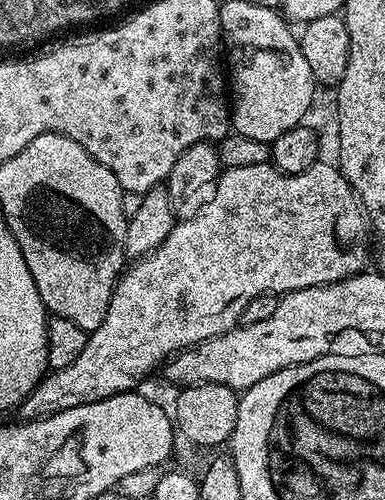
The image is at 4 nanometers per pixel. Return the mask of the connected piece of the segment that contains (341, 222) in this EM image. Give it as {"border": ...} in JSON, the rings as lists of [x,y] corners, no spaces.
{"border":[[[270,162],[257,164],[256,166],[236,166],[235,168],[225,169],[219,175],[218,183],[214,185],[208,199],[202,202],[207,202],[207,204],[199,203],[197,205],[199,208],[187,220],[179,219],[175,223],[173,230],[164,238],[164,242],[159,248],[154,249],[153,252],[144,257],[135,259],[131,263],[134,265],[131,268],[129,265],[123,271],[122,275],[118,277],[118,283],[114,285],[114,293],[110,299],[108,314],[104,314],[104,322],[100,322],[100,326],[96,326],[96,330],[87,335],[84,350],[76,357],[76,362],[72,362],[72,366],[55,368],[49,374],[43,376],[42,381],[28,394],[28,398],[24,398],[22,403],[18,405],[16,409],[17,415],[22,415],[19,417],[23,421],[40,420],[43,416],[51,416],[64,410],[72,410],[76,406],[100,402],[104,398],[112,398],[121,392],[137,389],[139,387],[138,380],[144,379],[157,364],[158,367],[165,365],[171,356],[183,352],[185,348],[191,348],[192,345],[200,344],[203,340],[211,340],[228,330],[239,327],[244,306],[248,306],[248,302],[252,302],[252,298],[267,294],[295,292],[296,290],[304,290],[321,284],[335,284],[337,280],[346,280],[349,276],[356,276],[363,271],[367,267],[366,256],[368,260],[368,240],[367,237],[366,240],[362,237],[364,209],[356,199],[354,189],[350,187],[350,183],[342,176],[341,171],[333,163],[330,164],[319,162],[308,166],[308,170],[291,176],[274,167],[273,163]]]}

